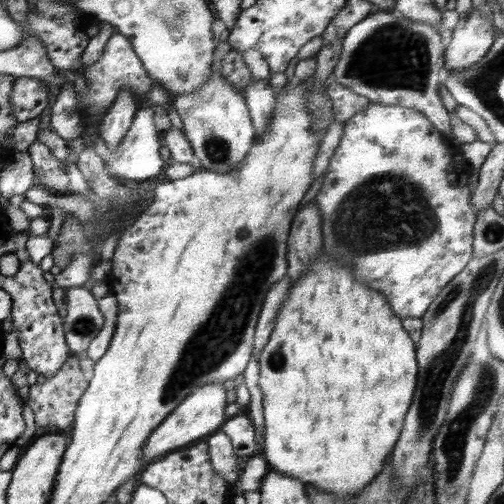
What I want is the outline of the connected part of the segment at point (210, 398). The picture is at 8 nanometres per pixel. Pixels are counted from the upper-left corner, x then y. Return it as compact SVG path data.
M210 384L190 393L172 413L154 429L149 442L145 444L146 462L152 462L160 456L176 450L176 448L188 447L188 444L195 444L198 438L210 434L224 422L226 410L226 392L222 388L224 384Z

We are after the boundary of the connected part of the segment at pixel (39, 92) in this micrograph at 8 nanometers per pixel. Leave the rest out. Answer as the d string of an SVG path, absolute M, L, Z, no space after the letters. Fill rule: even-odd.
M17 77L13 86L12 103L18 123L33 121L48 106L50 86L32 77Z

